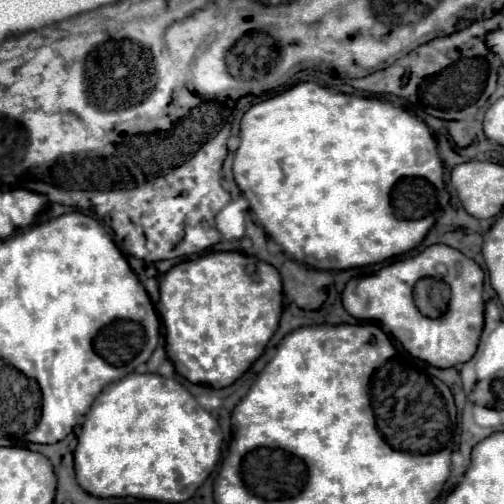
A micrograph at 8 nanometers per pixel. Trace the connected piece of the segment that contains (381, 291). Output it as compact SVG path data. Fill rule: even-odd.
M434 244L416 256L398 260L373 274L351 279L342 292L342 302L348 314L352 314L356 320L380 322L410 356L436 368L452 368L468 362L476 352L484 326L482 282L484 272L474 260L456 248ZM423 277L436 277L450 285L452 293L448 310L438 320L422 316L414 306L412 290Z

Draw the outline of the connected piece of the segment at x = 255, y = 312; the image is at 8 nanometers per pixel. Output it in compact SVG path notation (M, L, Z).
M208 252L198 260L184 260L170 268L160 282L157 311L166 331L166 352L176 372L194 384L230 386L258 360L278 328L282 308L276 308L276 268L242 252Z

